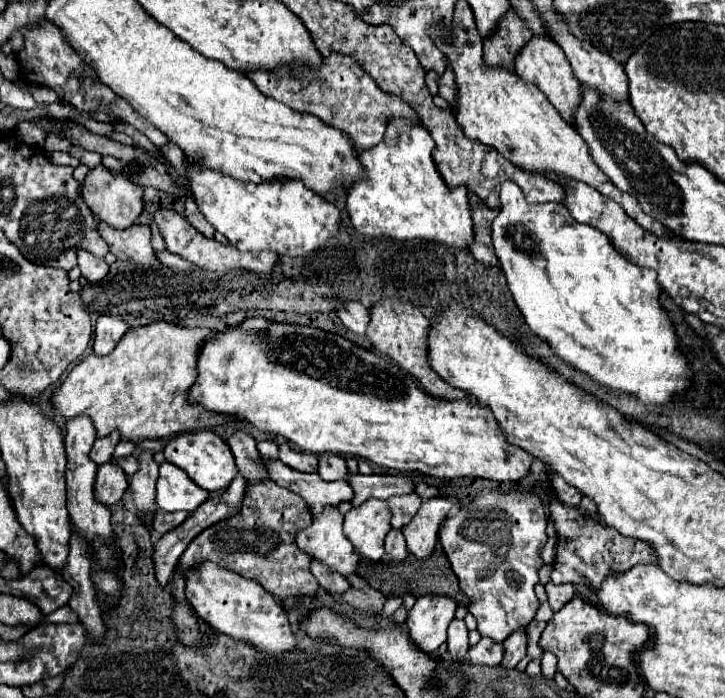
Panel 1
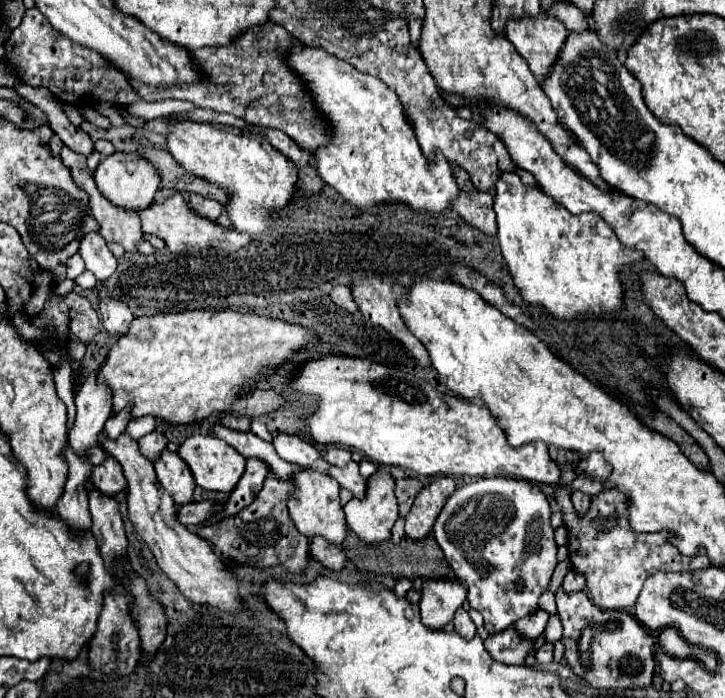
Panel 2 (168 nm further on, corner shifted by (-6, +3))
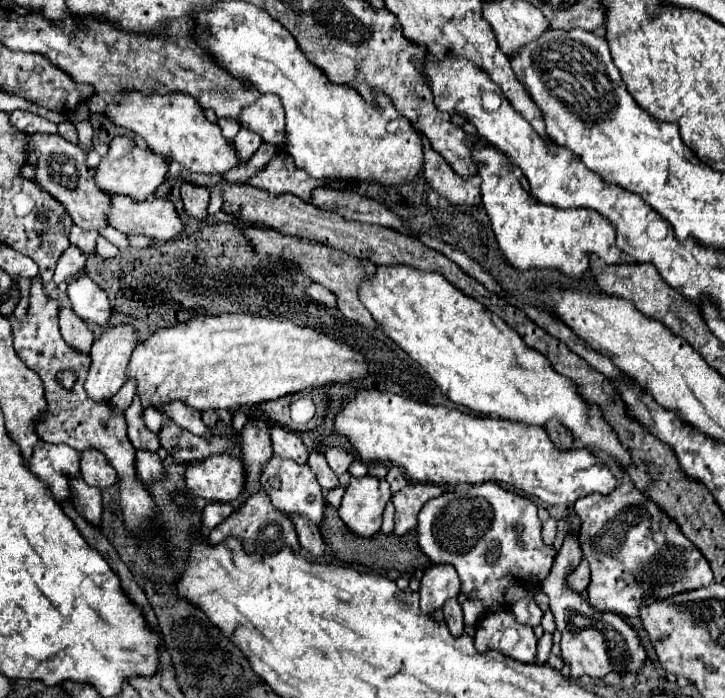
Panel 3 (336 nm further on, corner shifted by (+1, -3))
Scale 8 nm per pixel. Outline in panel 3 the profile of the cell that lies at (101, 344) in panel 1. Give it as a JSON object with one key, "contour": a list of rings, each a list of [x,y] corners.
{"contour":[[[78,278],[68,284],[68,298],[72,302],[72,310],[76,316],[88,324],[98,324],[102,328],[110,326],[112,306],[98,288],[98,284],[90,278]]]}

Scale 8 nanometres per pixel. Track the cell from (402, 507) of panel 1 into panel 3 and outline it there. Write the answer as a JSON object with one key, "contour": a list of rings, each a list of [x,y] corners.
{"contour":[[[390,468],[386,480],[388,480],[388,484],[390,484],[390,492],[392,492],[392,494],[400,492],[400,490],[408,484],[408,476],[406,476],[400,468]]]}

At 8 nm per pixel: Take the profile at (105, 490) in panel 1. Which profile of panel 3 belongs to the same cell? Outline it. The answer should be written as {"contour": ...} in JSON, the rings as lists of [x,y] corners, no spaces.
{"contour":[[[96,450],[84,452],[80,464],[82,464],[82,478],[90,486],[96,486],[96,488],[104,490],[104,488],[110,488],[112,484],[116,484],[116,480],[118,480],[116,470]]]}

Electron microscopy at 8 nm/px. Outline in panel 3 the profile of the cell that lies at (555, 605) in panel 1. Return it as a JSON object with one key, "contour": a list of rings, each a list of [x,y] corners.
{"contour":[[[584,560],[568,574],[566,578],[566,586],[574,592],[584,592],[584,588],[590,584],[590,572],[588,572],[588,564],[584,564]]]}

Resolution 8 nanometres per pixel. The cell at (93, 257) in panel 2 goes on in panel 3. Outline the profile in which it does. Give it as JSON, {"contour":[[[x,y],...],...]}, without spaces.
{"contour":[[[76,226],[70,232],[70,242],[78,246],[86,256],[96,254],[96,240],[98,240],[96,232],[84,232],[82,228],[76,228]]]}

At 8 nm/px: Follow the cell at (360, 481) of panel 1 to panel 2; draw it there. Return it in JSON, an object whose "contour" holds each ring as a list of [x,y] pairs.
{"contour":[[[349,462],[345,468],[337,468],[331,466],[327,472],[331,478],[335,478],[339,482],[341,488],[347,488],[353,492],[355,498],[363,498],[365,496],[365,478],[359,474],[359,466],[355,462]]]}

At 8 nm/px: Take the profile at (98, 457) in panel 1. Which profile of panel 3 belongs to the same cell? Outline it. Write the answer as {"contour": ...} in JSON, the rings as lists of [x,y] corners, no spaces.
{"contour":[[[126,382],[126,384],[116,392],[116,396],[112,396],[110,408],[112,408],[112,410],[118,410],[118,412],[124,412],[124,410],[132,404],[134,394],[136,394],[136,386],[134,386],[132,382]]]}

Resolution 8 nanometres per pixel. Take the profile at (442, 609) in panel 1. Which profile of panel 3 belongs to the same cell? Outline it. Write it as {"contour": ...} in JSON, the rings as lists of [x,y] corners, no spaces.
{"contour":[[[450,564],[428,568],[420,580],[418,594],[420,594],[420,608],[428,616],[432,616],[438,608],[444,606],[446,600],[458,598],[460,580],[456,570]]]}

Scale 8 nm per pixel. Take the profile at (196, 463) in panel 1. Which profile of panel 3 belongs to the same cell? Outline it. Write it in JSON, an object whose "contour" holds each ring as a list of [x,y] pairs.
{"contour":[[[214,454],[204,460],[186,462],[186,488],[208,502],[230,502],[244,490],[244,464],[230,454]]]}

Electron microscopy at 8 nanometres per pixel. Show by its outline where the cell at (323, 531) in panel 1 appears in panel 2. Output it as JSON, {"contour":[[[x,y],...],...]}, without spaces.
{"contour":[[[303,468],[295,472],[293,480],[293,494],[287,500],[289,506],[289,514],[295,522],[295,526],[299,528],[301,534],[305,534],[307,538],[311,536],[325,536],[327,540],[331,540],[335,546],[341,546],[341,542],[347,536],[347,524],[345,524],[345,514],[343,508],[339,504],[339,490],[335,490],[335,486],[339,486],[329,474],[319,472],[317,468]]]}

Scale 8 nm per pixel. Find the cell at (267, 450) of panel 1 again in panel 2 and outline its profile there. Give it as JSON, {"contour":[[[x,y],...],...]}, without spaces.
{"contour":[[[257,418],[251,420],[251,432],[253,432],[255,436],[259,436],[261,440],[267,440],[267,442],[273,440],[271,434],[269,434],[269,430],[267,430],[267,426],[265,426],[261,420],[257,420]]]}

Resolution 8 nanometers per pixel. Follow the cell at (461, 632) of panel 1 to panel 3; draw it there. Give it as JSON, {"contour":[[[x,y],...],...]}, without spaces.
{"contour":[[[456,598],[448,600],[442,610],[444,610],[444,618],[446,618],[446,624],[448,624],[452,636],[462,636],[464,634],[464,620],[462,620],[462,608],[460,608],[458,600]]]}

